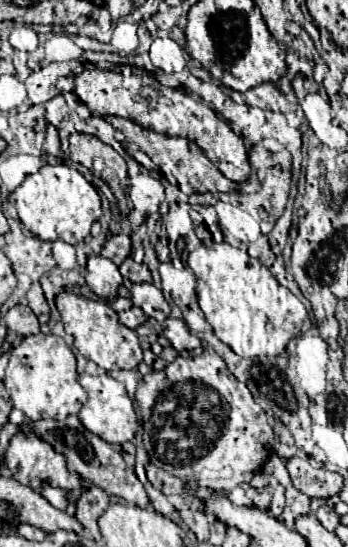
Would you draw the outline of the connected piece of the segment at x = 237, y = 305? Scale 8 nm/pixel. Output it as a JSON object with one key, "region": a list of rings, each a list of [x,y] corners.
{"region":[[[226,242],[200,244],[188,256],[188,266],[194,270],[198,286],[198,304],[214,328],[214,334],[228,344],[238,356],[278,356],[286,350],[288,342],[304,334],[312,324],[306,306],[244,250]]]}

